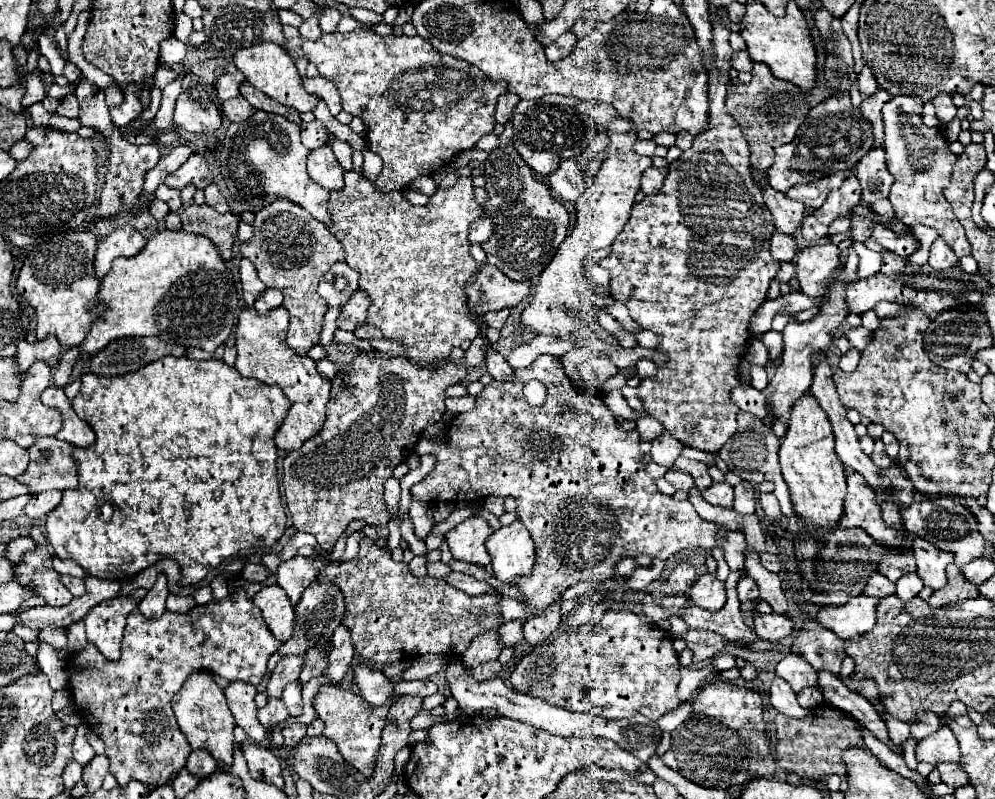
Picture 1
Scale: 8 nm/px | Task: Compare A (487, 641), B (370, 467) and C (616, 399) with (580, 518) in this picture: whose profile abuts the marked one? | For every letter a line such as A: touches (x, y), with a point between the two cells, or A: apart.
A: apart
B: touches (415, 444)
C: touches (607, 406)

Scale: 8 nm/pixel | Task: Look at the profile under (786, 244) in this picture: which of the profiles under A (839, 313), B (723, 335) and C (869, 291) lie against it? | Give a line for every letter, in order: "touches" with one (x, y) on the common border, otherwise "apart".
A: apart
B: touches (770, 251)
C: apart

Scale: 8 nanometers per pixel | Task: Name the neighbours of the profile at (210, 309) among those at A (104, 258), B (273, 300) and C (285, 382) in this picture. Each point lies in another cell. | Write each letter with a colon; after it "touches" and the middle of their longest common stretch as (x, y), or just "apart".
A: touches (125, 257)
B: apart
C: touches (236, 323)

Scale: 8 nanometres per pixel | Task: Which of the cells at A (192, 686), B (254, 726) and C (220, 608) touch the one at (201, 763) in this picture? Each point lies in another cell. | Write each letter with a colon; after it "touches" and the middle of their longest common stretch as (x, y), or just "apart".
A: touches (209, 753)
B: apart
C: touches (188, 757)

